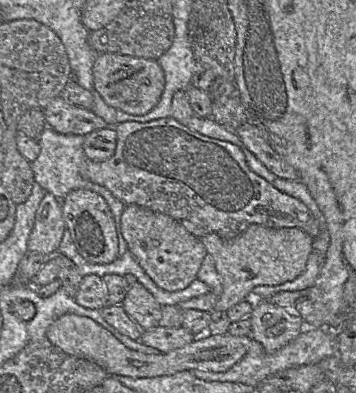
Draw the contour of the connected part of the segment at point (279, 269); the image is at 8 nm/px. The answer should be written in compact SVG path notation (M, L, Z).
M254 224L232 239L223 239L217 234L207 234L200 238L219 273L223 291L213 311L227 311L239 302L249 299L251 292L258 286L276 286L293 281L305 270L309 255L313 251L313 238L299 228L268 228Z

